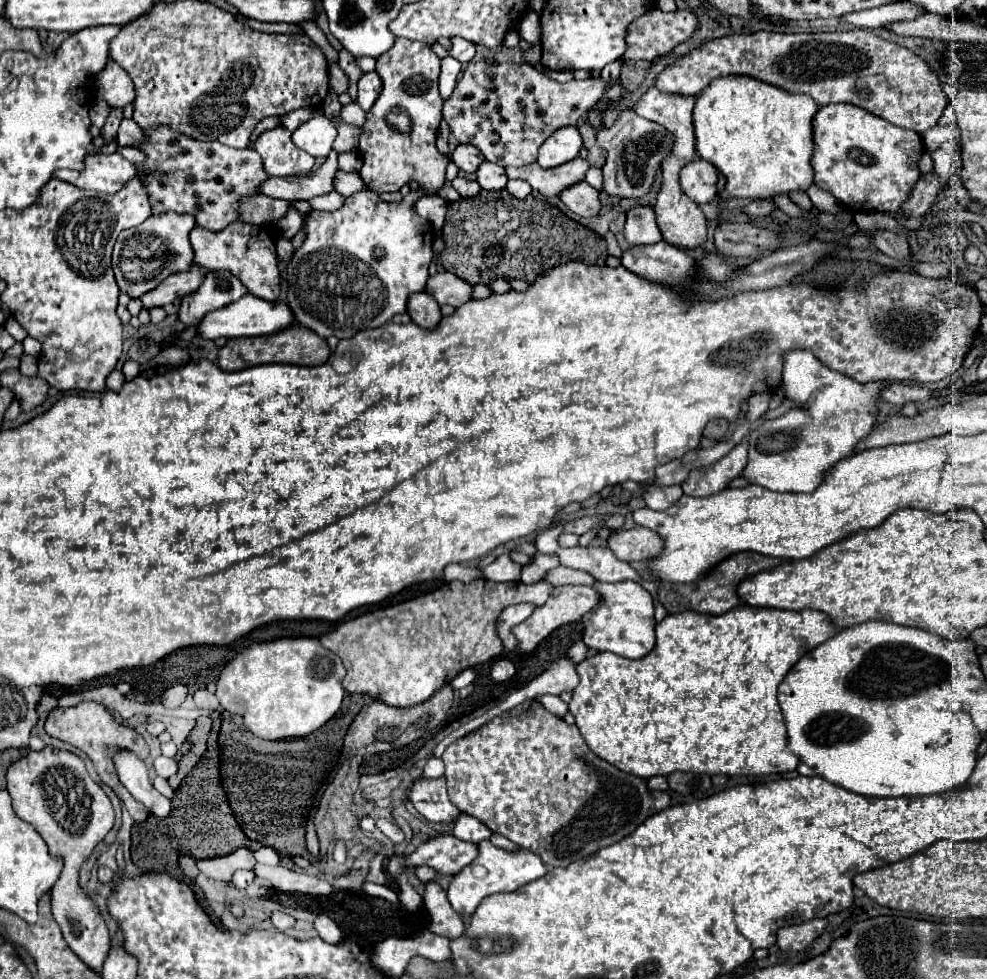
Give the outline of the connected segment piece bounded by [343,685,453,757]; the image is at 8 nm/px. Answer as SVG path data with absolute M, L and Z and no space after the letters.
M445 685L439 689L427 703L419 703L415 707L389 707L381 701L373 701L369 707L363 707L351 727L347 729L345 741L343 741L343 757L353 757L353 755L365 755L365 753L377 753L377 751L391 751L405 747L417 739L421 739L427 731L433 731L437 725L443 723L449 707L453 703L453 689Z

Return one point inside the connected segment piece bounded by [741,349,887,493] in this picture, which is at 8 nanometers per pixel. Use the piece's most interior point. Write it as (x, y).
(791, 453)

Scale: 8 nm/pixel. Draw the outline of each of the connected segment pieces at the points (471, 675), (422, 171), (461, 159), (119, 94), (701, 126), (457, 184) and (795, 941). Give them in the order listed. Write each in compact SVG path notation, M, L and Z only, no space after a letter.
M465 669L465 671L461 671L461 673L450 682L450 685L454 690L463 689L463 687L467 687L473 679L475 679L475 671L473 671L473 669Z
M397 39L395 45L377 59L375 71L383 81L383 91L367 111L367 123L363 125L359 143L363 157L359 175L371 191L399 191L409 181L417 181L427 193L437 193L443 187L449 159L435 145L443 103L437 89L439 61L431 45L411 39Z
M459 145L453 151L451 159L463 173L475 173L477 167L481 165L481 161L483 161L483 155L473 145Z
M109 59L95 77L95 93L97 97L103 97L111 107L125 107L135 99L131 77L113 59Z
M719 77L719 81L711 83L711 89L707 89L707 93L703 93L703 97L697 97L695 103L695 111L693 111L693 121L695 121L695 149L697 155L705 161L709 161L711 165L715 165L719 169L719 173L723 173L727 177L727 185L725 191L721 193L721 200L725 201L729 198L747 198L747 199L773 199L775 195L789 195L791 191L807 191L813 185L813 165L811 165L811 157L813 157L813 117L817 113L817 105L815 101L811 101L811 97L807 95L797 95L797 93L787 93L783 89L775 89L773 85L763 85L763 81L751 81L751 77Z
M459 175L453 179L453 189L457 189L461 197L475 197L481 191L479 183L471 177L465 177L465 175Z
M813 917L805 923L791 925L791 927L781 927L777 931L777 945L783 951L803 951L811 941L815 941L827 925L827 919Z

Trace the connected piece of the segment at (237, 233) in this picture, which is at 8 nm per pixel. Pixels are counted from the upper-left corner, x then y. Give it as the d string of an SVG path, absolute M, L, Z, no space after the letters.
M233 221L223 231L217 231L217 233L207 231L203 227L195 227L191 231L191 245L195 251L197 265L201 265L209 271L227 269L243 281L243 285L249 289L249 293L253 293L265 301L275 301L281 293L281 271L279 271L279 261L277 261L277 253L275 253L275 237L277 235L269 227Z

